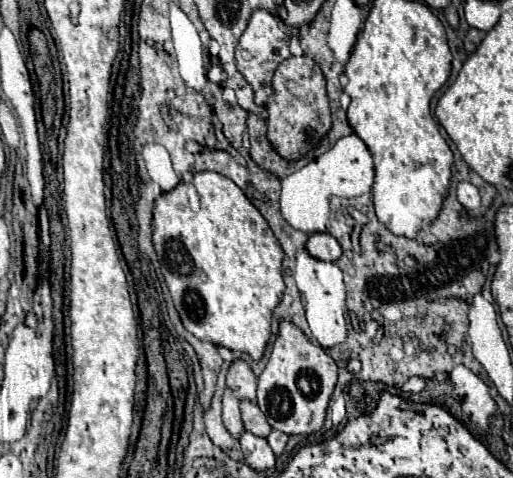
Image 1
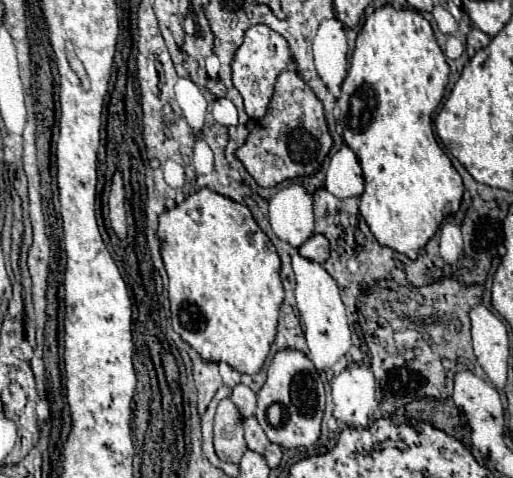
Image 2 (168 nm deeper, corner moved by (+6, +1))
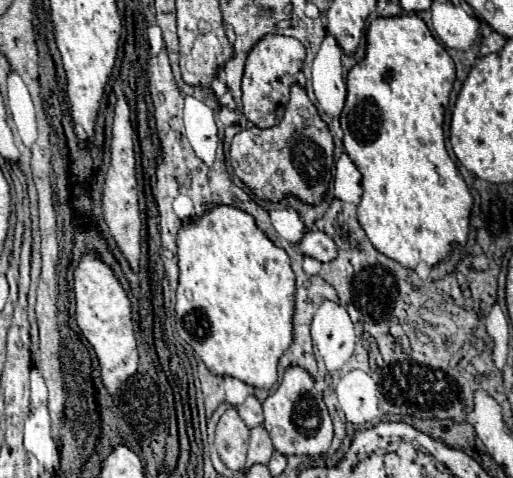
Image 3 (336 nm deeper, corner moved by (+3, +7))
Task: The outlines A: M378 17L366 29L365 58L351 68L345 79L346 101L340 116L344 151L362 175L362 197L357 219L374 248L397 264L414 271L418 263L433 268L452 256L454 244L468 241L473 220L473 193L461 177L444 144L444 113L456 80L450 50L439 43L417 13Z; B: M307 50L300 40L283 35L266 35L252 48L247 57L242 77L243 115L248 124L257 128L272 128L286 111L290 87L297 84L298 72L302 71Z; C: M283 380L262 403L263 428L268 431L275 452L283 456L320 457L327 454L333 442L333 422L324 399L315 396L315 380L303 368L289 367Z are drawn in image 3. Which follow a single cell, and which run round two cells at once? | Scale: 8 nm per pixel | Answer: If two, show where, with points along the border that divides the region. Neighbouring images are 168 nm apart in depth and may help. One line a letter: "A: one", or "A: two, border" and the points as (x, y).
A: one
B: one
C: one

